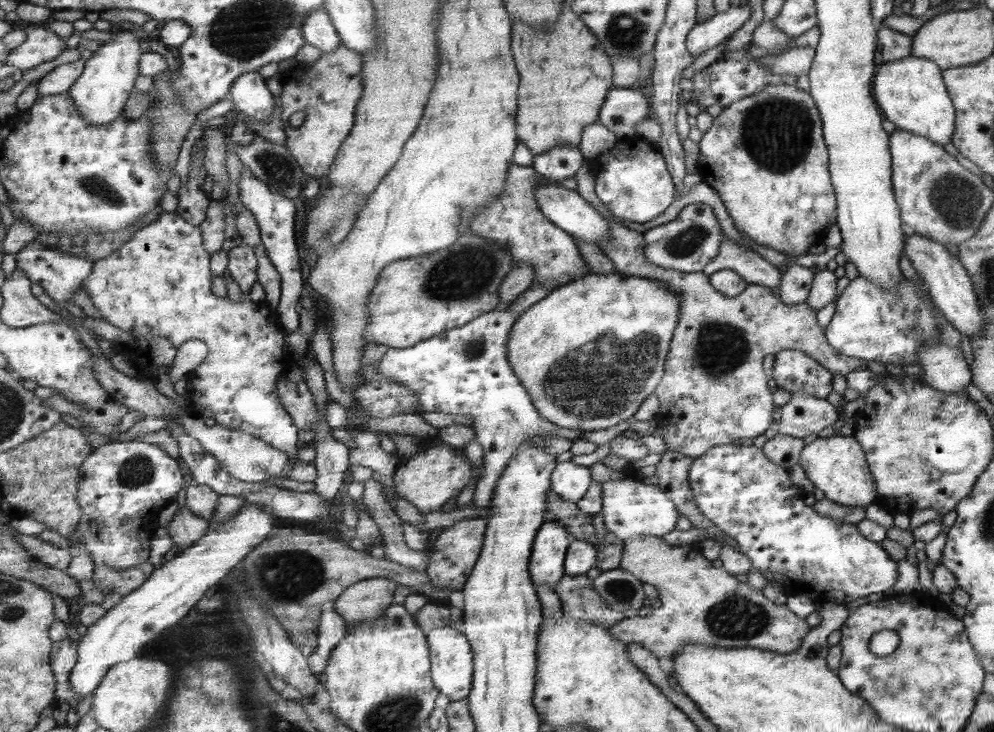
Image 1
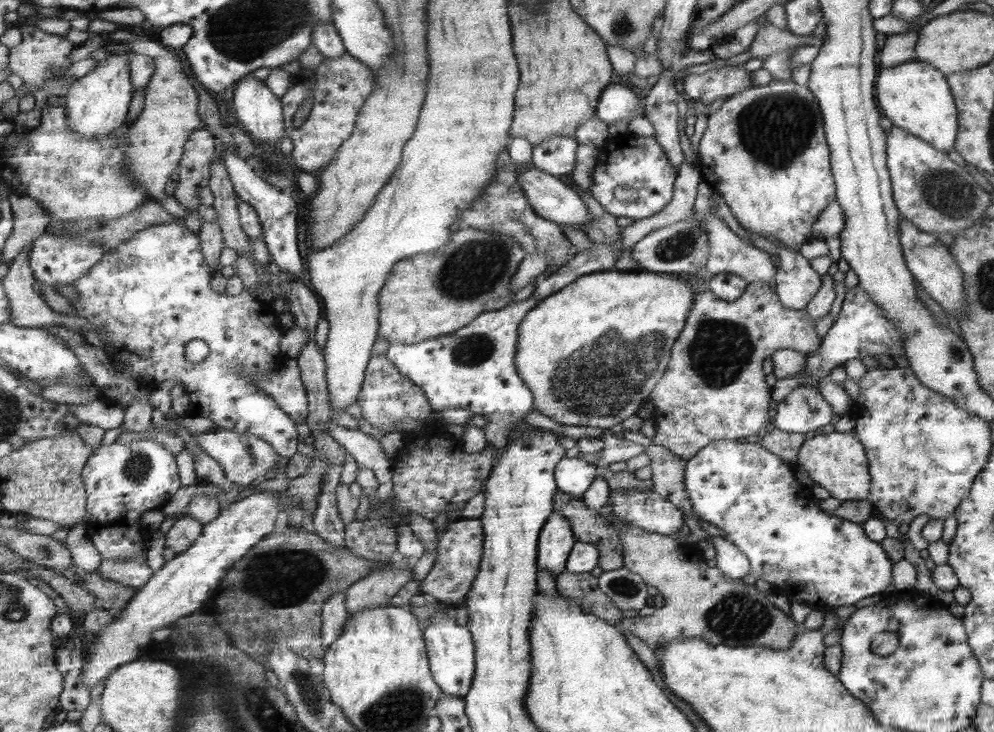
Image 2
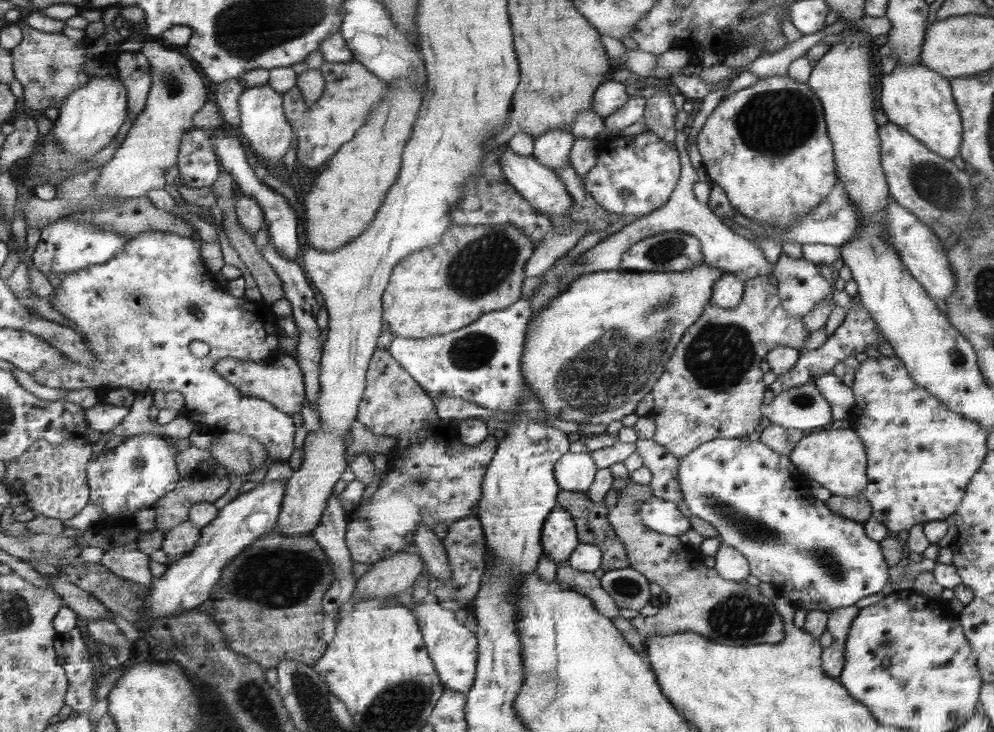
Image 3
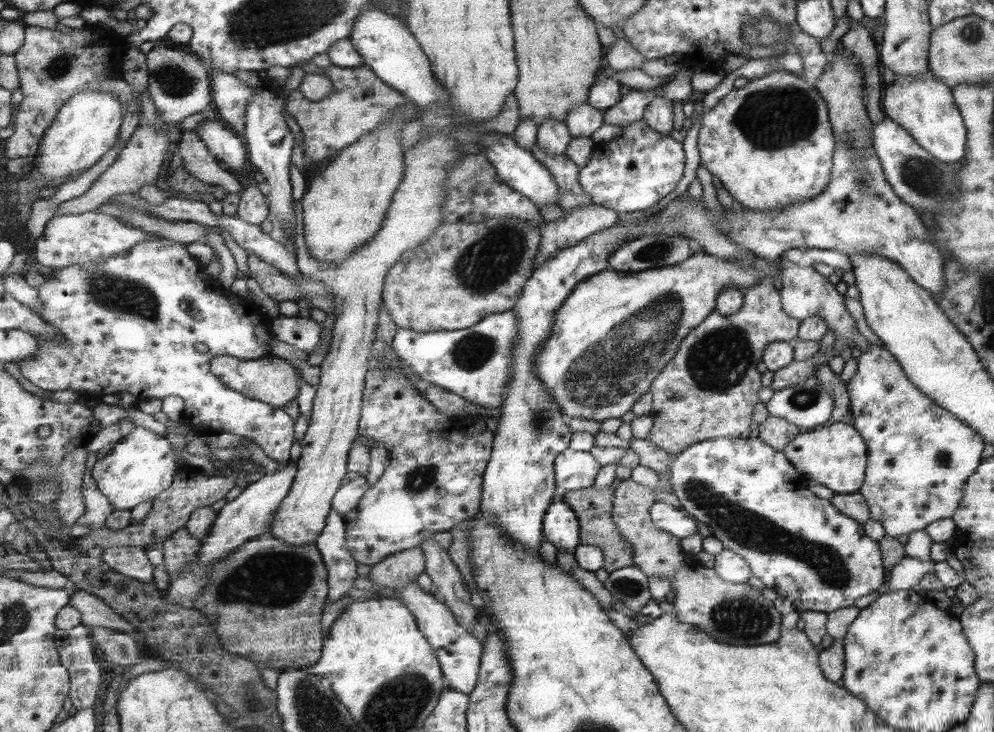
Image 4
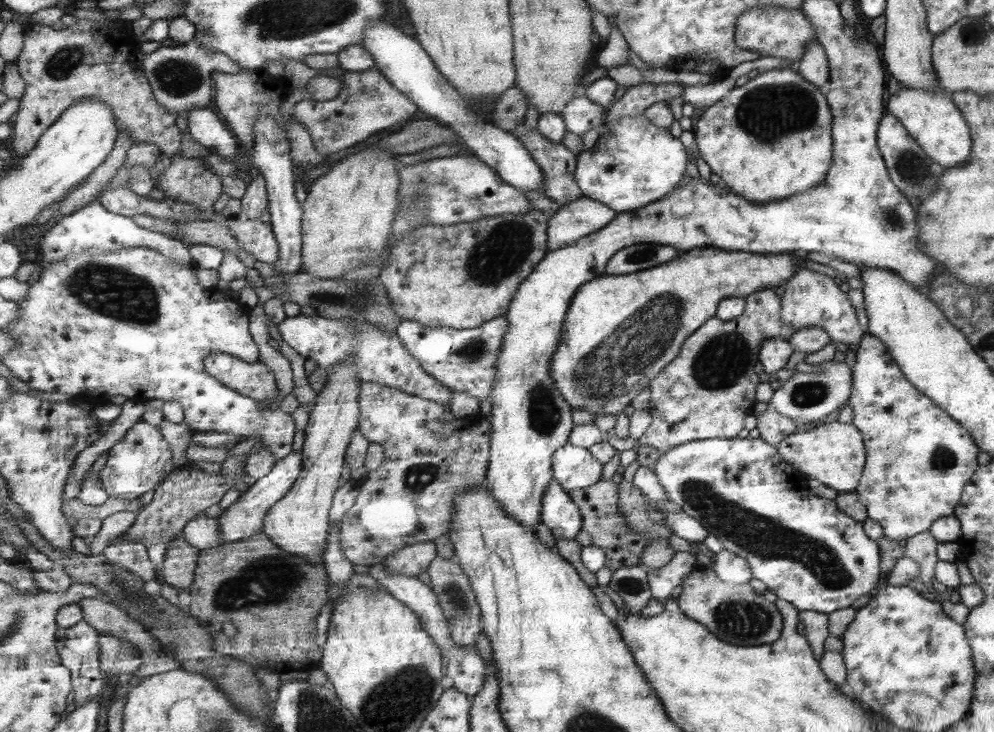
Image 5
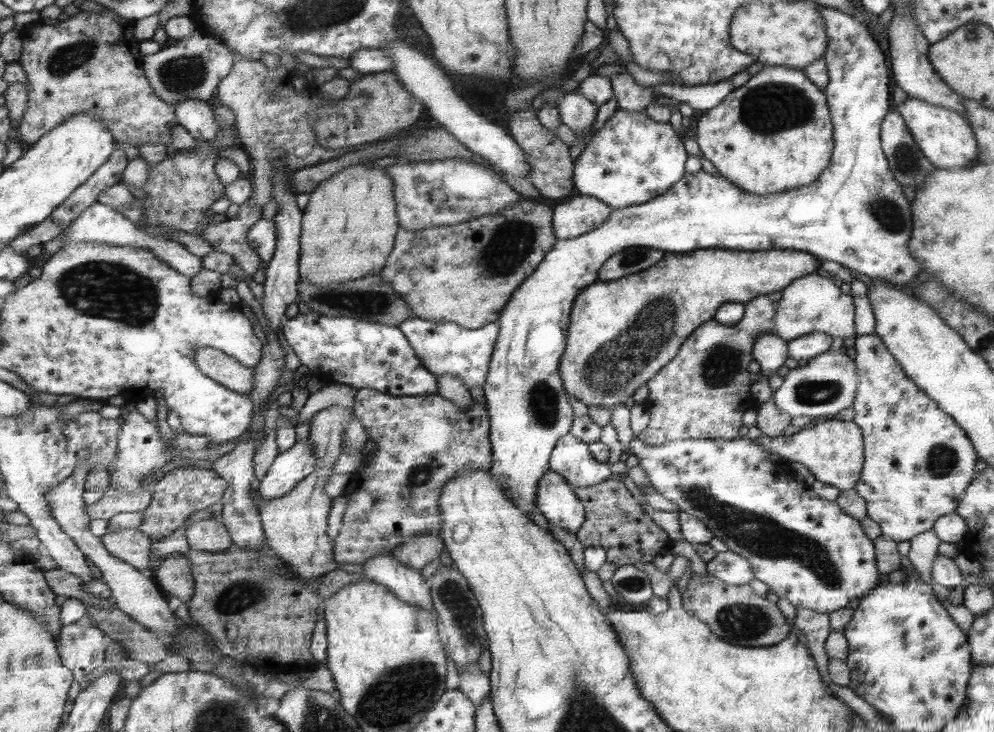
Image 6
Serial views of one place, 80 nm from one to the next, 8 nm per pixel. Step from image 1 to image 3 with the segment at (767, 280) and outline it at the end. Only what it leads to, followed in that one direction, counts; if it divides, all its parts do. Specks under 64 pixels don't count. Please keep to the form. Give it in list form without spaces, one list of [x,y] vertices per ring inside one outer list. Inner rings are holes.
[[[679,131],[674,139],[675,149],[679,152],[680,157],[681,180],[676,184],[668,202],[661,206],[658,212],[650,212],[648,215],[640,216],[587,249],[580,256],[580,263],[575,263],[573,266],[573,278],[582,273],[619,269],[621,255],[629,246],[652,234],[663,231],[681,231],[697,237],[703,249],[704,263],[712,265],[713,268],[719,268],[723,273],[738,275],[745,281],[757,276],[769,276],[771,263],[764,257],[763,251],[755,243],[747,241],[739,234],[731,231],[727,225],[721,223],[721,219],[712,213],[706,204],[697,202],[693,194],[693,185],[697,182],[697,174],[691,167],[691,162],[687,156],[686,138]]]

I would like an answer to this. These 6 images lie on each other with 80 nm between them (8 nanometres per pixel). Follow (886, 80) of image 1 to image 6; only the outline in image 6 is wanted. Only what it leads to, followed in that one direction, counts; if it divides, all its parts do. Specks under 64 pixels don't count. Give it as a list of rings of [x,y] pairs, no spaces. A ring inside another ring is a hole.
[[[907,99],[903,104],[894,106],[895,113],[903,119],[912,133],[913,140],[920,147],[930,163],[941,170],[956,169],[967,166],[976,158],[976,139],[972,133],[972,127],[967,123],[967,119],[959,113],[933,106],[923,100]]]

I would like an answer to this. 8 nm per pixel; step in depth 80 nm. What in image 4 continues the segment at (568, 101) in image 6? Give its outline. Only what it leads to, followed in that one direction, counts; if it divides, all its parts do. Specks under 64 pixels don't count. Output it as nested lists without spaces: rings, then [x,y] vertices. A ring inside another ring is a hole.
[[[583,103],[569,112],[565,119],[572,138],[597,138],[602,130],[602,112]]]

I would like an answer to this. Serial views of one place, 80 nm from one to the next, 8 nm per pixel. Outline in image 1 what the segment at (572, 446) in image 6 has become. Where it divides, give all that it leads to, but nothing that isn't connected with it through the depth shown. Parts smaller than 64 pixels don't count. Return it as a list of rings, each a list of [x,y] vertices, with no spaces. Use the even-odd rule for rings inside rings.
[[[570,460],[559,462],[550,476],[551,488],[563,500],[576,503],[583,498],[592,483],[587,467],[575,465]]]

